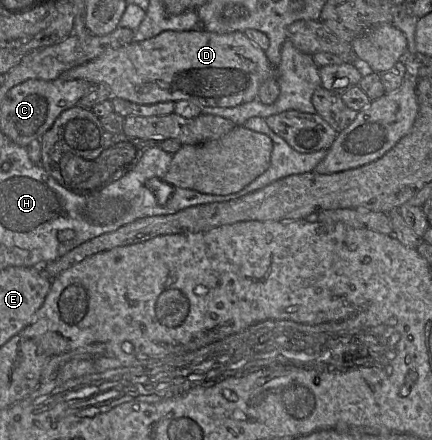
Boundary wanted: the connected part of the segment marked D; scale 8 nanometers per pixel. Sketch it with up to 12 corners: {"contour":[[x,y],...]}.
{"contour":[[164,31],[64,71],[136,104],[234,107],[275,77],[242,32]]}

